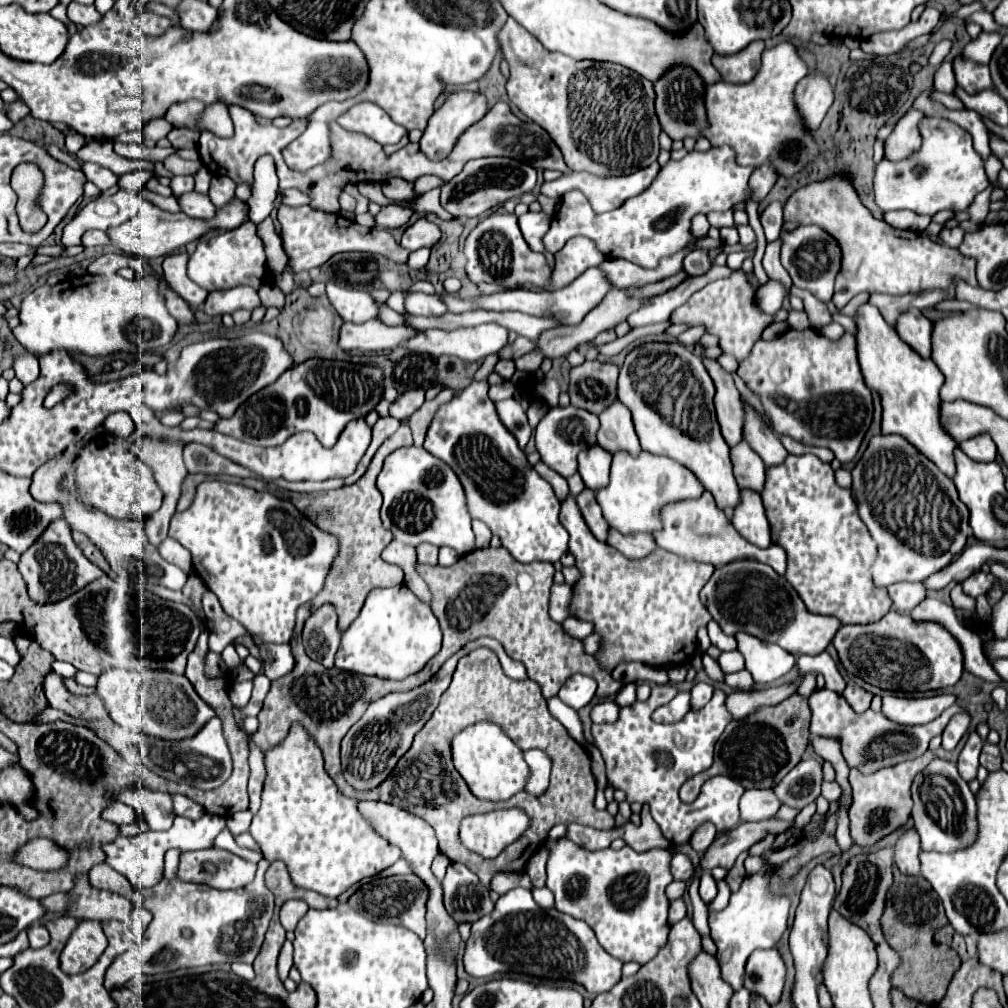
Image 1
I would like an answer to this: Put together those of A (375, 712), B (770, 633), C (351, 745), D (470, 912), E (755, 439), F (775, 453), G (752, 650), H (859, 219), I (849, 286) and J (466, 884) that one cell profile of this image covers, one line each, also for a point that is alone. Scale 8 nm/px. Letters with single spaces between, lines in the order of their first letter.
A C
B
D J
E F
G
H I

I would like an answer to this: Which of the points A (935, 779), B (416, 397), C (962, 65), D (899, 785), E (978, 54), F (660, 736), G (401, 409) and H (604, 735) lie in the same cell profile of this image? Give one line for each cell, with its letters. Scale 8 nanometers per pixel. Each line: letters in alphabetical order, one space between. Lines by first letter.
A
B G
C
D
E
F H

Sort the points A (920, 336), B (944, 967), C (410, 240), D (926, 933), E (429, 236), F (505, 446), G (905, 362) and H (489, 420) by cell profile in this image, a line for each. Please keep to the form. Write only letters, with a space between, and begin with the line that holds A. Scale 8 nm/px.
A
B D
C E
F H
G

